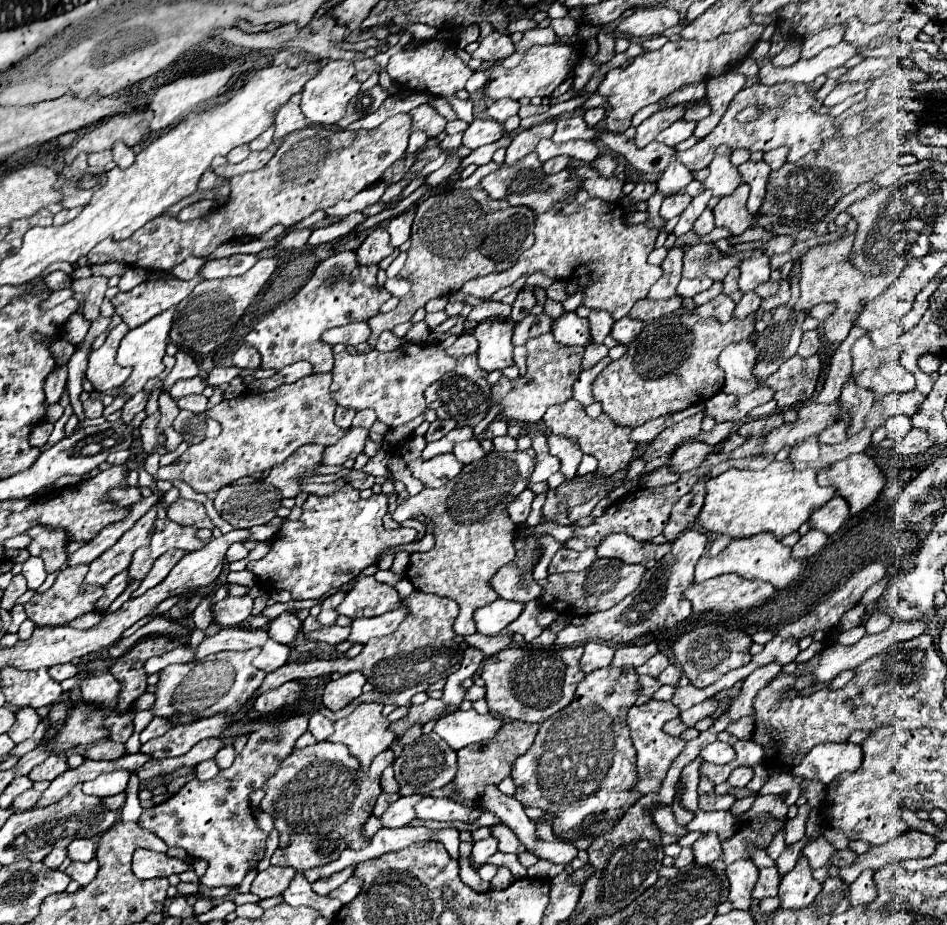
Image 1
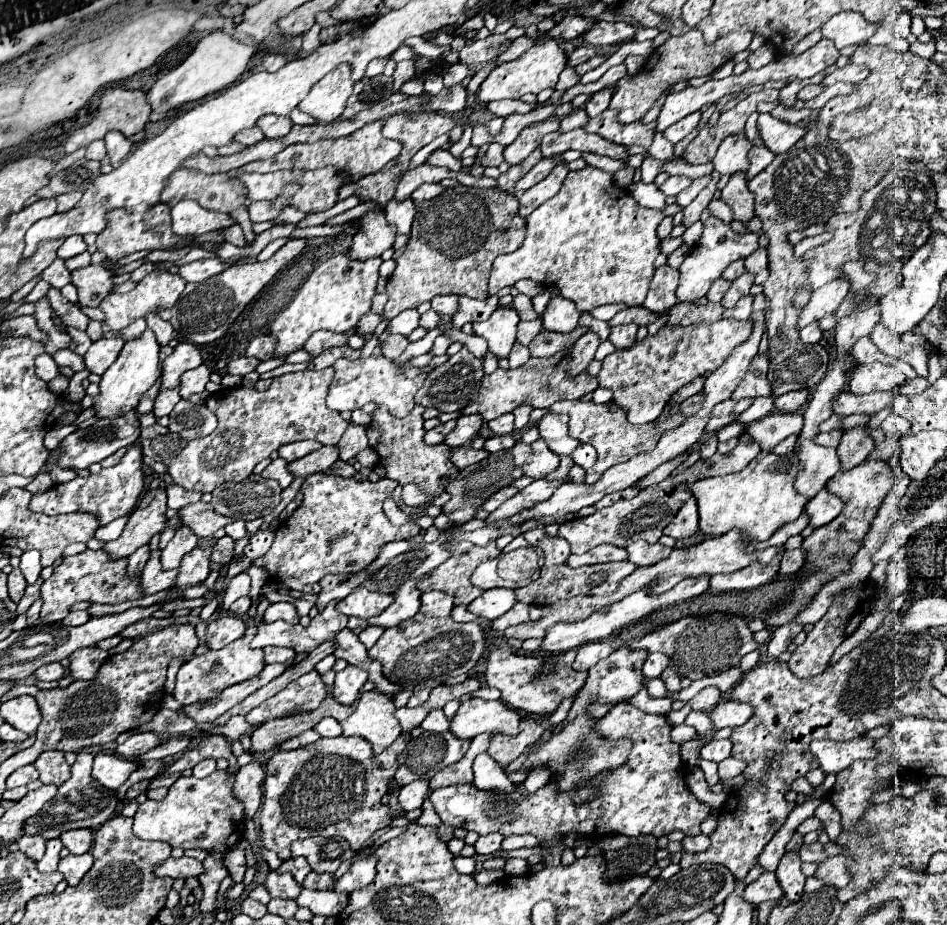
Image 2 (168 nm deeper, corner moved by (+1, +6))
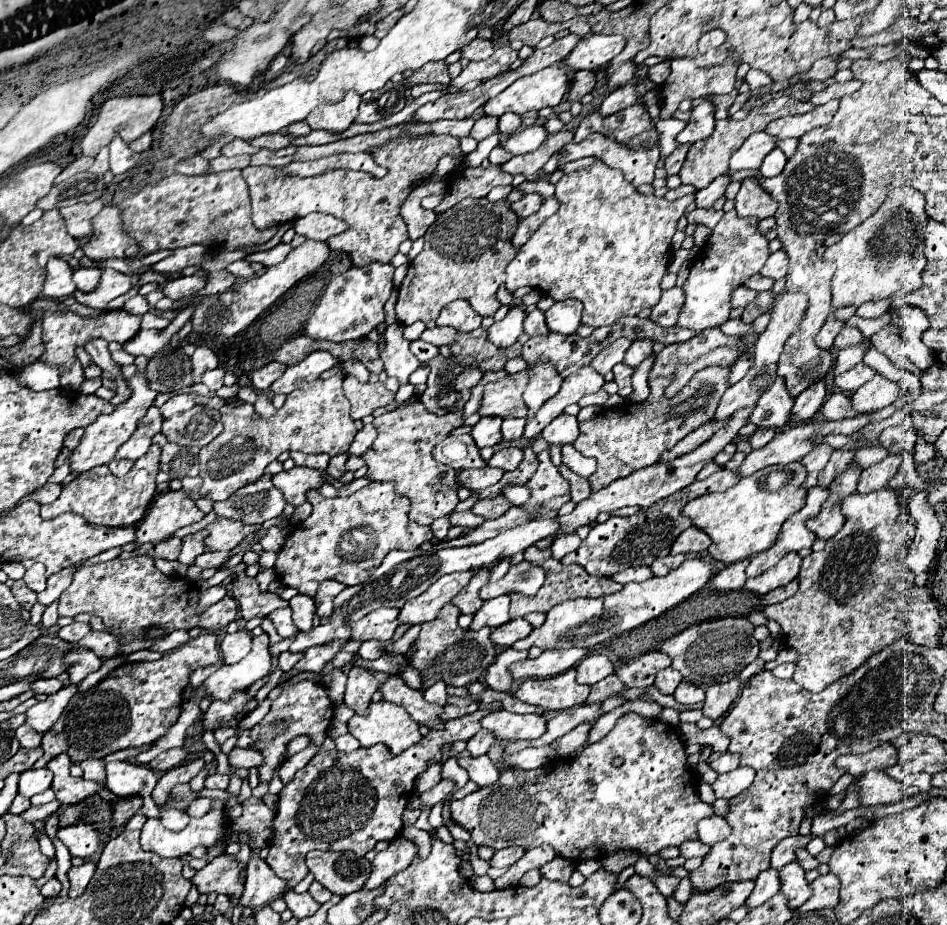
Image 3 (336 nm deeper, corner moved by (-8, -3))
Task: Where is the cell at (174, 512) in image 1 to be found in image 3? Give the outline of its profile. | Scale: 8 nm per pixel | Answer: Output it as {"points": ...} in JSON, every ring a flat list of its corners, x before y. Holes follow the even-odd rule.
{"points":[[219,518,207,526,209,536,205,538,205,546,209,550,225,550,231,552,235,546,243,542,249,534,255,534,261,530,261,526,253,524,243,524,239,520,229,520,229,518]]}

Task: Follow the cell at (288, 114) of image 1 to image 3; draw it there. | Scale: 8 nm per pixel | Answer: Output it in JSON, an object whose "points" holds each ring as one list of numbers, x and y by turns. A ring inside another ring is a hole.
{"points":[[265,134,261,138,255,138,251,144,257,148,269,148,269,150,281,150,287,148,291,142,291,136,283,136,283,134]]}

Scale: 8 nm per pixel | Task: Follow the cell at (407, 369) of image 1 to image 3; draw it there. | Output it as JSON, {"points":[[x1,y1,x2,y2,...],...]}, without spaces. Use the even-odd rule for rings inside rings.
{"points":[[345,376,343,392,345,392,347,400,351,402,351,418,353,420,361,420,363,416,373,414,373,410,391,404,395,398,395,394,389,392,381,382,361,384,353,376]]}

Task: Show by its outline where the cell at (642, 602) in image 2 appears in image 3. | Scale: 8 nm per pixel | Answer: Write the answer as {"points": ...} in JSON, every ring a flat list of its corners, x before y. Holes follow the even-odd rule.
{"points":[[569,648,569,650,547,650,539,658,521,660,509,666,509,672,515,682,523,682,523,678,551,678,557,676,571,666,577,666,585,658,585,648]]}

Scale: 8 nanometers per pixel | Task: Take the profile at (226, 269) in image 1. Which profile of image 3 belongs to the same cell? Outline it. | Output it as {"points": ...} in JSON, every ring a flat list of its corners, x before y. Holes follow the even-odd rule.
{"points":[[183,276,183,278,173,280,173,282,163,282,161,284,161,290,163,290,163,294,167,298,181,300,185,296,191,296,191,294,199,292,203,286,205,286,205,278,199,278,199,276]]}

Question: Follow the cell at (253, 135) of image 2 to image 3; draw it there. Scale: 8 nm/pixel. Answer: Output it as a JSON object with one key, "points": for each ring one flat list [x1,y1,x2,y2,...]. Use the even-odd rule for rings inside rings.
{"points":[[233,140,233,142,229,142,229,144,225,144,223,148,221,148,221,154,223,156,239,156,239,154,255,154,259,148,255,148,255,146,251,146,249,142,237,142,237,140]]}

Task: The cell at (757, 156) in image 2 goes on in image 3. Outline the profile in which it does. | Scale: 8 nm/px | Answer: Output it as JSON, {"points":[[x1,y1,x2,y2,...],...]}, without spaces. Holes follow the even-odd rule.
{"points":[[775,148,775,150,771,150,771,154,763,160,759,172,761,172,763,178,773,178,773,176,781,174,781,170,785,168,785,162,787,162,787,156,785,156,779,148]]}

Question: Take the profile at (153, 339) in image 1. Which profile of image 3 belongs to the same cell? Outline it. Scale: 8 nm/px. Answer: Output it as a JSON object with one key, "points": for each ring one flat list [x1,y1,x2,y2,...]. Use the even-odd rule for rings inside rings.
{"points":[[137,356,135,364,137,364,139,370,137,370,137,374,135,374,133,378,129,378,131,398,129,398,127,402,119,404,113,414,97,416,97,420,95,420,91,426,85,428,85,434,83,434,79,446,71,452,71,456,69,456,69,466,71,466,71,474,73,474,73,476,79,476,79,474,83,474,83,472,87,472,87,470,91,470,91,468,95,468,95,466,109,464,109,462,113,460,117,448,119,448,125,440,129,440,129,436,131,436,131,434,135,432,135,428,137,428,137,422,145,416,145,412,147,412,149,406,153,404,157,392,153,392,153,390,149,388,147,378,145,378,145,368,147,368,147,364,149,364,149,358]]}

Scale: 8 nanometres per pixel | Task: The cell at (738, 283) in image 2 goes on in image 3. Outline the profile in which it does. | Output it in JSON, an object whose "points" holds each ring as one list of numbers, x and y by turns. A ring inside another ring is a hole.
{"points":[[759,292,759,296,745,308,741,318,751,324,757,316,761,316,761,314,765,314,769,310,771,302,773,302,773,292]]}

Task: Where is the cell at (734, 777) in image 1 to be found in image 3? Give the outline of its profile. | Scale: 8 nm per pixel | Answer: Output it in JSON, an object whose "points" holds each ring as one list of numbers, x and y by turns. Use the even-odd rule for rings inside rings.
{"points":[[737,768,733,772,727,772,727,774,721,774,715,784,713,784,713,792,717,798,733,798,737,794,741,794,743,790,747,790,751,786,755,778,755,772,751,768]]}

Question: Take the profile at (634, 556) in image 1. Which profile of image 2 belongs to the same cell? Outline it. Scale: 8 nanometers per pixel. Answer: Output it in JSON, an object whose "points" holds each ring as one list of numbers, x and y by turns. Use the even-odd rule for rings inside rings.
{"points":[[634,541,632,545,626,547,628,551,628,561,638,565,638,567,648,567,648,565,656,565,660,563,662,559,666,559,672,549,670,547,664,547,662,543,646,543,646,541]]}

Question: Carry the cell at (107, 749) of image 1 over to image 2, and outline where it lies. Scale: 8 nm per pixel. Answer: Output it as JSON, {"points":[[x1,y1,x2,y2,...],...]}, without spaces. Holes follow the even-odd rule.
{"points":[[136,733,136,735,130,735,124,743,116,745,116,755,120,757,126,757,126,759,132,759,140,753,146,753,148,749,160,745,160,737,156,733]]}

